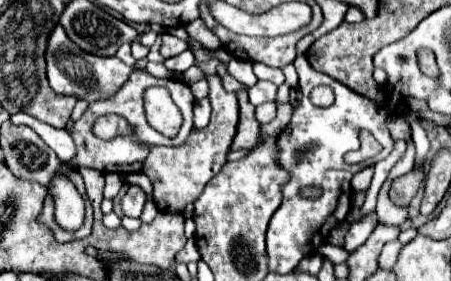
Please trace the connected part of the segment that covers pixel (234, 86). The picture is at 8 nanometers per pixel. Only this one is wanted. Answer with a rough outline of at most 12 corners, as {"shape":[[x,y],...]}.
{"shape":[[226,64],[218,66],[222,78],[228,92],[238,92],[246,88],[236,78],[226,72]]}

